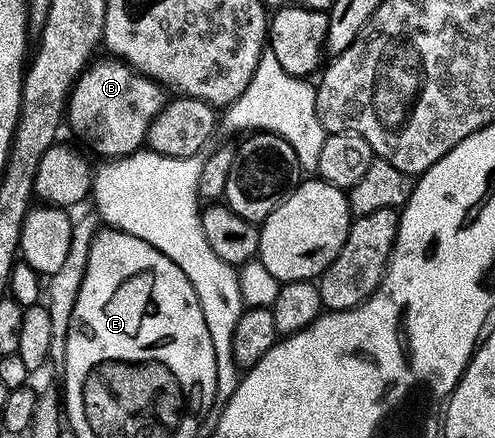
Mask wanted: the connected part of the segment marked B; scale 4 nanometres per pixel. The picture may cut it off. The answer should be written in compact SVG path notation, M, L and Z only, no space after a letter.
M97 59L89 63L76 79L68 97L66 124L67 127L72 127L100 158L119 158L141 151L145 147L150 122L154 122L154 118L163 110L166 92L155 80L143 76L123 60L107 59Z

